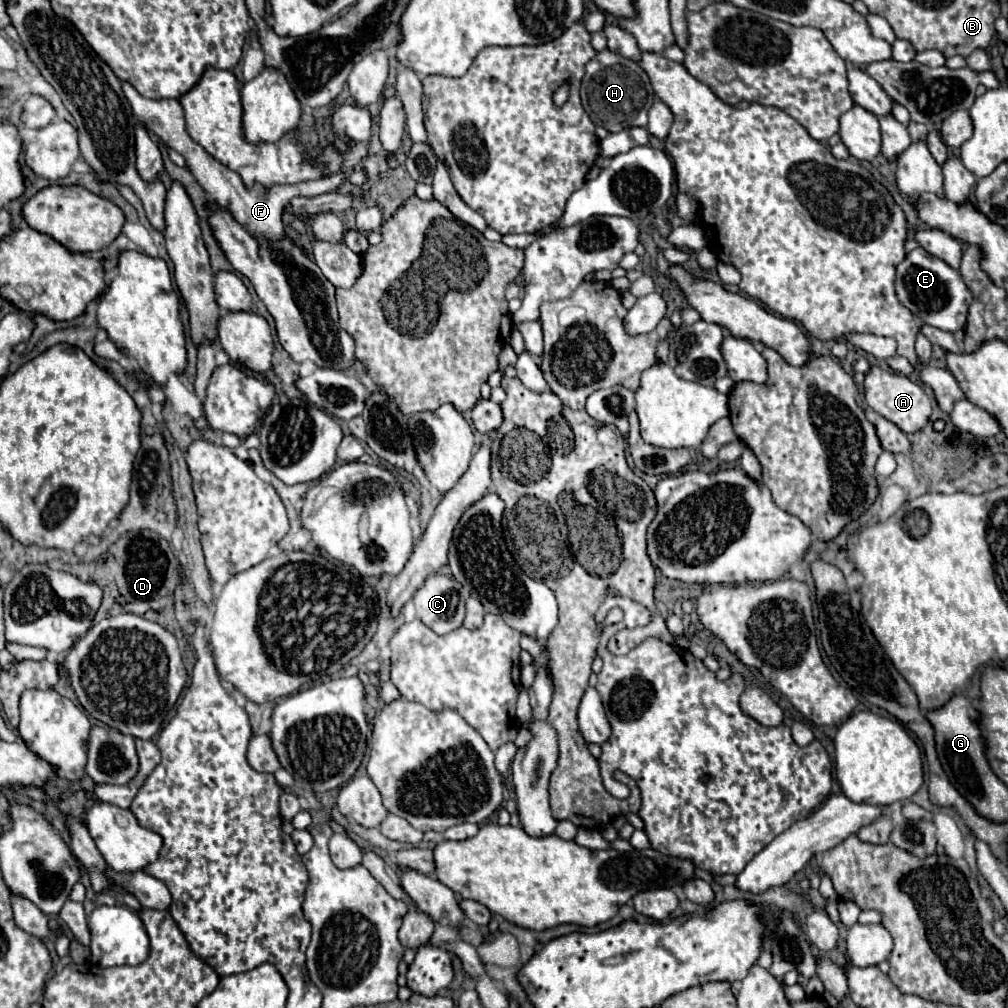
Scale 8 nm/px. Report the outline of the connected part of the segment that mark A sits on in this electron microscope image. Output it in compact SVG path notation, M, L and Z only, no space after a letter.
M871 366L871 370L865 374L863 386L865 386L865 400L867 400L867 404L875 412L885 416L893 424L897 424L903 432L907 432L907 434L917 432L929 422L931 400L925 394L925 390L919 384L911 382L907 376L897 374L893 370L885 370L881 366Z

